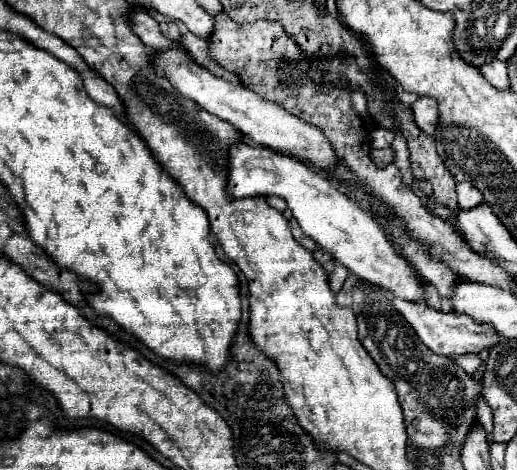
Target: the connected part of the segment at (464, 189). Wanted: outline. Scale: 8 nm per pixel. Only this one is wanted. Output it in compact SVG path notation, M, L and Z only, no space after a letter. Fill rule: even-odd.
M459 182L457 184L457 202L459 202L459 208L469 210L469 208L475 208L477 204L481 204L483 196L471 182Z

